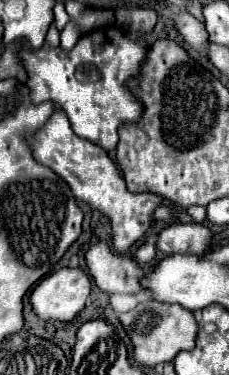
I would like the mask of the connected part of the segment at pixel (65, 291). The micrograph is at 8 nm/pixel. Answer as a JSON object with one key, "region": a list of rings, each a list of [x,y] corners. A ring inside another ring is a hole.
{"region":[[[62,267],[38,283],[30,295],[40,319],[72,321],[86,305],[92,277],[80,267]]]}

